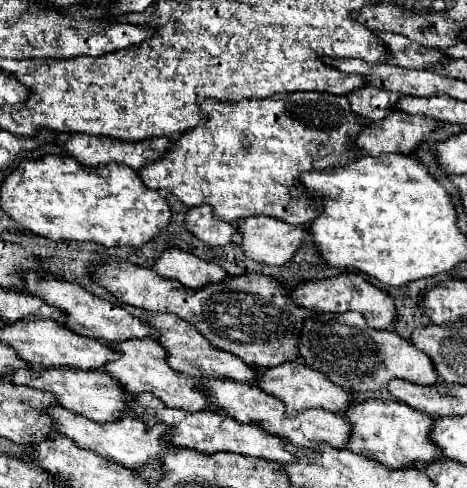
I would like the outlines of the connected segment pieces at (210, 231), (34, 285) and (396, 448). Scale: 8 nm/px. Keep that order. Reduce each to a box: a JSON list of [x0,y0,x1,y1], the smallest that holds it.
[[185,205,237,245],[25,273,159,343],[345,399,443,469]]

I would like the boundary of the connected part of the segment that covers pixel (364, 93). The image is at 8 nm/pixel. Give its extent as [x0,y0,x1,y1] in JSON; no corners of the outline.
[347,85,401,121]

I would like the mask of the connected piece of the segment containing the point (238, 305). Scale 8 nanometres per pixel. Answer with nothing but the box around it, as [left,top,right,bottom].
[93,261,315,369]

